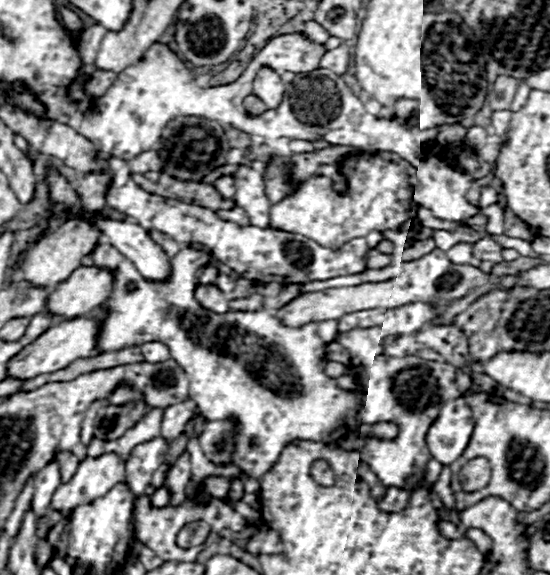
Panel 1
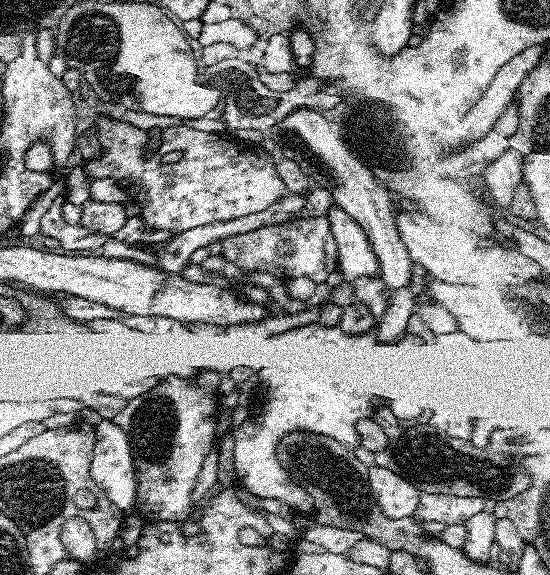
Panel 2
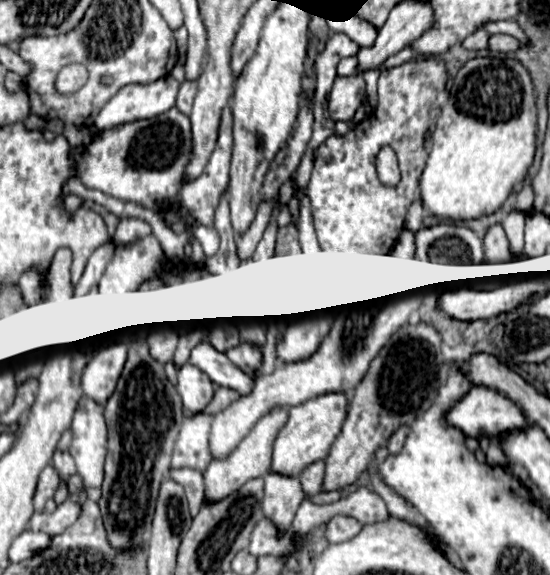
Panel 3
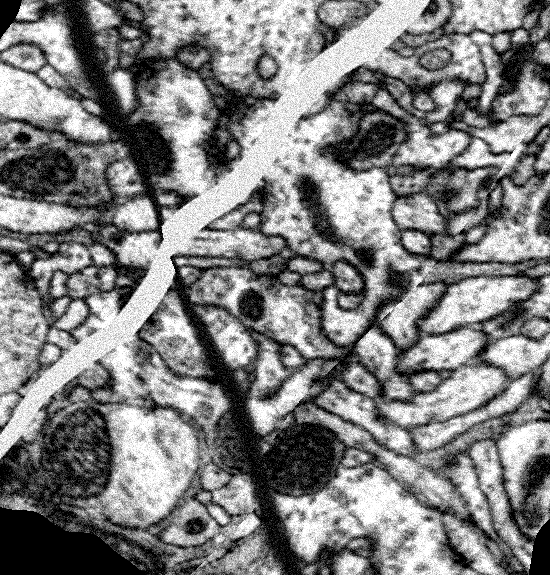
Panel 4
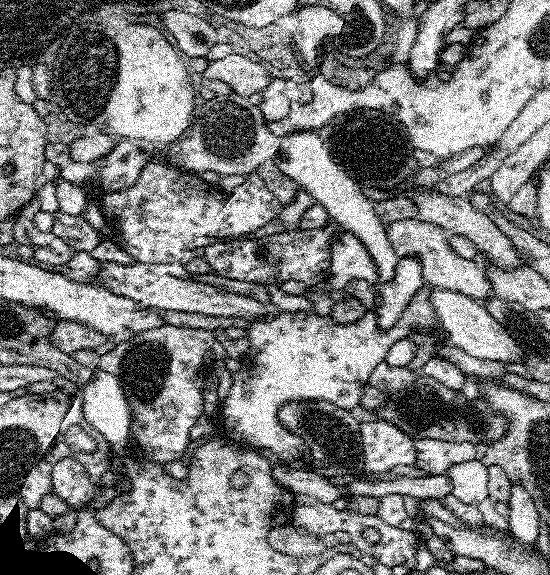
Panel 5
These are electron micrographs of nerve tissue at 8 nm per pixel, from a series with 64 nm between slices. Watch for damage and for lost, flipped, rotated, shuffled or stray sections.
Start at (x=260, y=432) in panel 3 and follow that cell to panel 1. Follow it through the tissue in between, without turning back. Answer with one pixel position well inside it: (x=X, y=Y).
(x=66, y=342)

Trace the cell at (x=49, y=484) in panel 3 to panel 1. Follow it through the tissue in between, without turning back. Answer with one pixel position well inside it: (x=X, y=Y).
(x=96, y=476)

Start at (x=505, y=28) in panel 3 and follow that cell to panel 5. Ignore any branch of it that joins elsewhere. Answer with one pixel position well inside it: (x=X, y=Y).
(x=23, y=81)

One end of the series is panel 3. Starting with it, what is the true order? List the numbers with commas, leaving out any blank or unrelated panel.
3, 2, 5, 4, 1

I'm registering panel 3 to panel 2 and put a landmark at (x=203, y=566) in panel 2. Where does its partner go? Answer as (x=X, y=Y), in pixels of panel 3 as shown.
(x=36, y=209)

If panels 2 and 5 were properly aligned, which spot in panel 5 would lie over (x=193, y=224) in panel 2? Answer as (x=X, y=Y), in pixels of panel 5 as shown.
(x=163, y=261)

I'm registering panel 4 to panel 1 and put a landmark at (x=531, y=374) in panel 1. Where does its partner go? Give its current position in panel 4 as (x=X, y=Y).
(x=66, y=119)

